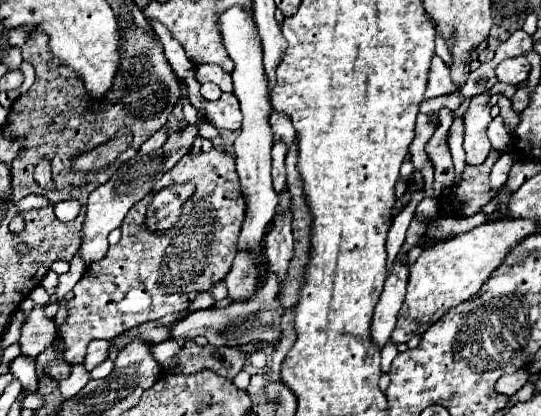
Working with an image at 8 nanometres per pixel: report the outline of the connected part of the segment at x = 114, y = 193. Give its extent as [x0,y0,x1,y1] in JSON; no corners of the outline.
[78,126,198,268]

